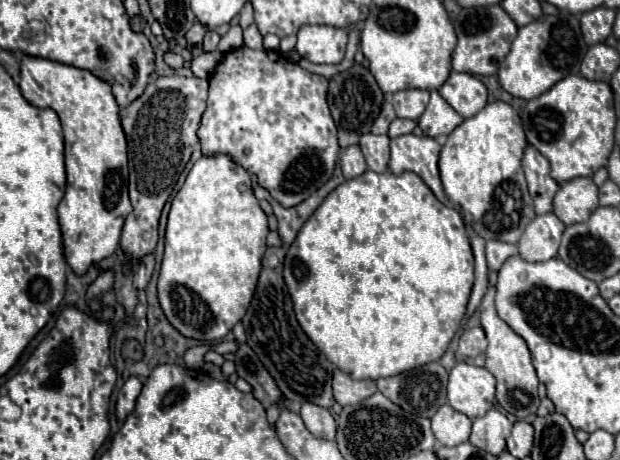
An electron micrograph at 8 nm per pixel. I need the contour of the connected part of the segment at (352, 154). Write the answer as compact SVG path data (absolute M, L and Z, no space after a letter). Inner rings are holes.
M349 146L341 152L339 156L339 164L343 168L343 176L349 180L349 178L357 178L361 176L365 170L367 170L367 164L365 164L365 158L361 154L361 148L359 146Z

